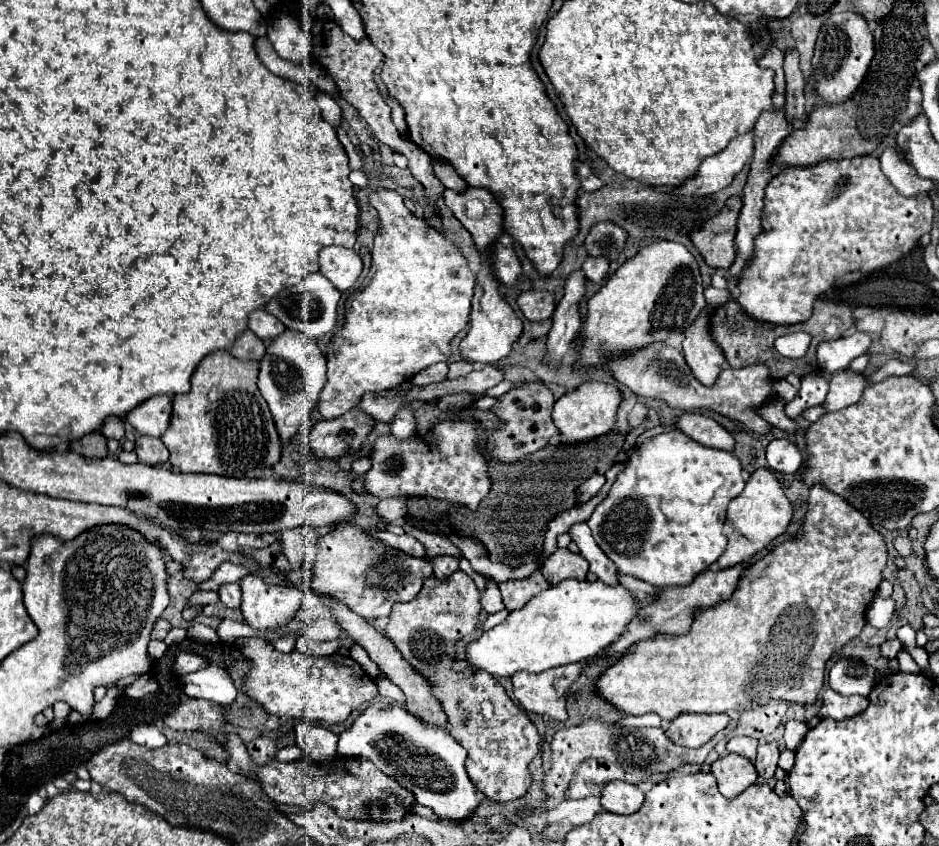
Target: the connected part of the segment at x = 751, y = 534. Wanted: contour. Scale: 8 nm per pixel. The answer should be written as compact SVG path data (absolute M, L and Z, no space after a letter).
M757 469L747 487L743 489L743 495L739 499L733 499L727 511L727 523L725 523L725 533L727 533L727 549L717 561L721 569L729 569L735 565L741 565L745 561L751 561L757 553L767 549L779 535L783 535L793 519L793 505L785 497L781 481L775 477L773 471L769 469Z

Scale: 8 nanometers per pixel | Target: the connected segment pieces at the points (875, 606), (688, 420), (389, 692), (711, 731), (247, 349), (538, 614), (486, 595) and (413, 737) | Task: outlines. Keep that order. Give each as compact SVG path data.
M875 597L875 601L867 607L865 611L865 619L869 625L873 625L875 629L885 629L891 623L891 615L895 611L895 603L893 599L881 599Z
M683 413L677 421L675 427L685 433L687 437L691 437L693 441L705 445L705 447L713 447L713 449L725 449L725 451L733 451L733 437L727 429L723 429L715 419L701 415L701 413Z
M377 677L377 679L373 679L373 681L375 681L381 697L393 699L393 701L397 701L397 703L403 703L403 701L405 701L405 695L403 695L387 677Z
M681 713L671 721L667 729L667 737L681 747L697 749L713 739L715 733L725 729L729 723L727 715L697 715L697 713Z
M247 329L235 339L235 343L231 347L231 353L237 359L257 359L259 361L261 355L265 353L265 345L257 335L253 335L253 331Z
M565 579L555 587L549 587L541 591L541 595L535 595L525 603L525 607L511 611L509 617L485 631L477 641L473 641L467 647L467 661L471 669L485 669L495 677L511 677L515 671L531 671L541 673L551 667L561 667L567 663L577 663L583 659L591 659L595 655L601 655L609 645L613 645L625 631L627 625L637 619L637 611L643 605L639 599L625 589L623 585L607 585L603 581L577 581L577 579Z
M483 577L485 579L485 589L481 591L481 607L491 615L497 611L503 611L503 599L501 599L501 591L499 591L499 583L495 583L491 577Z
M387 701L371 703L353 721L353 725L339 735L337 753L347 755L347 757L369 759L379 771L383 771L387 777L395 779L409 793L413 793L417 803L433 809L435 815L439 815L445 821L459 821L463 817L475 813L475 809L479 807L477 789L475 789L475 785L471 783L471 779L467 777L467 771L465 771L467 751L443 727L437 727L437 725L427 723L427 721L421 721L417 715L411 715L403 707L391 707L391 703L387 703Z

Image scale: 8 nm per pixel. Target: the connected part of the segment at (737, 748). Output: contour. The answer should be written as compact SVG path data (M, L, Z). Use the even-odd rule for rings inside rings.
M733 737L727 743L727 751L737 753L737 755L753 761L755 755L757 755L757 745L759 745L759 741L753 739L753 737Z

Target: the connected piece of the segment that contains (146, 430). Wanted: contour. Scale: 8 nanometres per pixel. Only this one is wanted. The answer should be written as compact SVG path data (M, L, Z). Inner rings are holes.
M155 395L125 415L125 421L129 421L139 433L161 437L171 421L171 397L167 395Z

